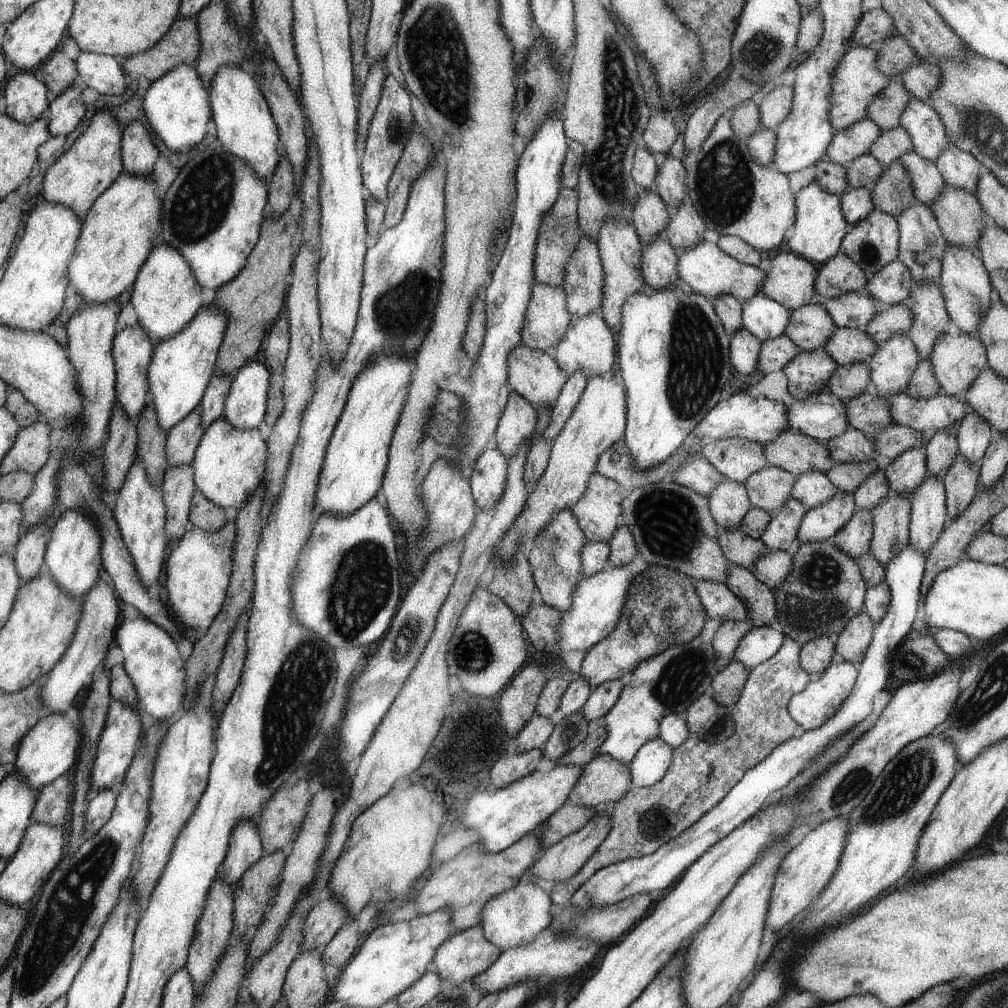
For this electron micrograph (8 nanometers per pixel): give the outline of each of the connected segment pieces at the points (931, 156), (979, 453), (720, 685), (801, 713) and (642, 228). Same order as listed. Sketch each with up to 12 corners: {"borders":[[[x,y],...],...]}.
{"borders":[[[911,96],[900,117],[918,156],[936,162],[951,144],[938,111]],[[976,413],[958,424],[959,456],[978,467],[997,438]],[[733,660],[715,674],[712,697],[731,708],[749,676]],[[831,664],[787,704],[803,730],[820,728],[854,692],[858,666]],[[641,191],[631,220],[648,245],[666,230],[670,208],[656,191]]]}

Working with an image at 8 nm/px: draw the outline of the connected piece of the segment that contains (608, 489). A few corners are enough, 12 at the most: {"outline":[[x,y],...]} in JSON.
{"outline":[[596,472],[570,508],[587,540],[610,542],[620,528],[622,487]]}

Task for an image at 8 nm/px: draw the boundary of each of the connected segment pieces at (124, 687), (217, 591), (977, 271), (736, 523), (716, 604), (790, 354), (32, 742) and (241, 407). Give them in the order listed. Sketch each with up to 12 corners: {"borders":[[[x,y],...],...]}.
{"borders":[[[143,617],[124,621],[111,697],[145,730],[175,719],[187,696],[175,639]],[[234,521],[191,526],[165,572],[168,604],[186,627],[208,629],[234,572]],[[948,245],[938,282],[956,332],[978,338],[992,283],[978,253]],[[724,480],[708,497],[719,526],[734,531],[754,507],[744,483]],[[726,584],[695,585],[708,618],[746,621],[747,606]],[[788,335],[761,341],[758,370],[782,371],[799,352]],[[48,714],[23,738],[10,772],[37,791],[79,760],[81,736]],[[262,359],[233,375],[222,417],[237,429],[266,420],[270,372]]]}

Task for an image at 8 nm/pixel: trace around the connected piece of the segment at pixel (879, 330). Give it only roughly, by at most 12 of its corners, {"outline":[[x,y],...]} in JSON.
{"outline":[[906,305],[882,307],[865,328],[877,343],[907,335],[915,314]]}

